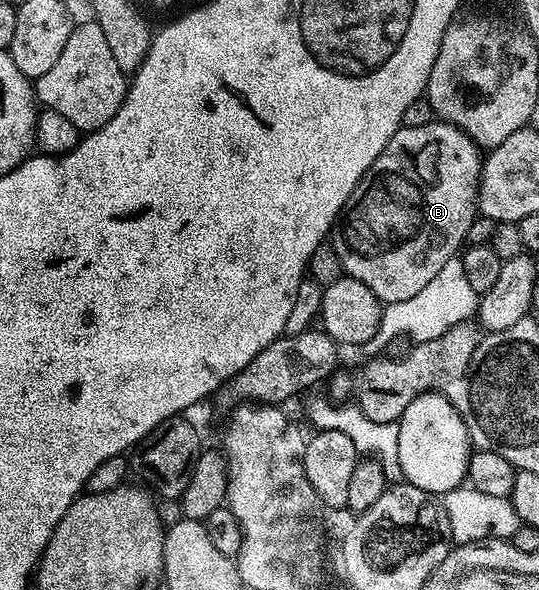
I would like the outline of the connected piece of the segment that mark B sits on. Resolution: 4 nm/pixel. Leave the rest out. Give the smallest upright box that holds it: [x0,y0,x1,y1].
[330,120,481,304]

